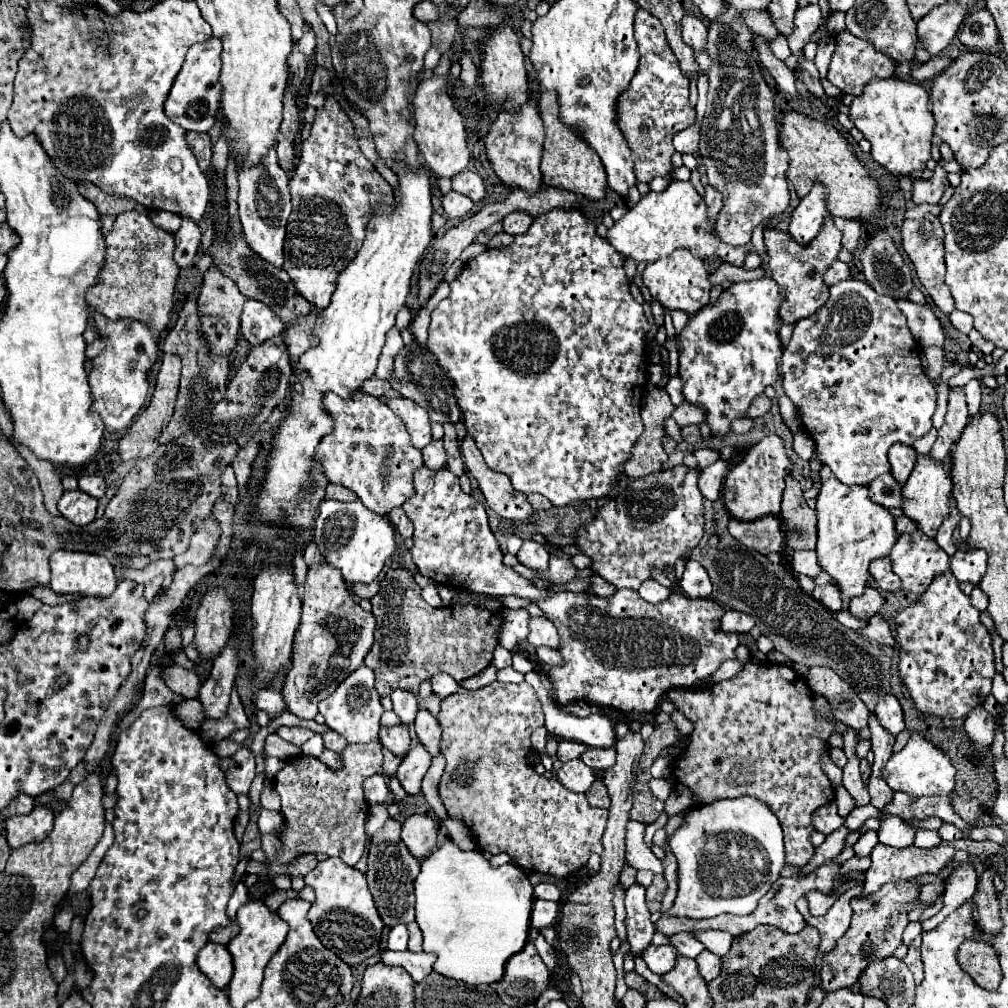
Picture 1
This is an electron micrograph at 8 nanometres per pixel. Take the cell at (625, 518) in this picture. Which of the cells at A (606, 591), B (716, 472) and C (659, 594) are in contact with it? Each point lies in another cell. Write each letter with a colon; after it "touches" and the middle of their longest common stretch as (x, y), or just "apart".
A: touches (606, 581)
B: touches (698, 487)
C: touches (643, 581)

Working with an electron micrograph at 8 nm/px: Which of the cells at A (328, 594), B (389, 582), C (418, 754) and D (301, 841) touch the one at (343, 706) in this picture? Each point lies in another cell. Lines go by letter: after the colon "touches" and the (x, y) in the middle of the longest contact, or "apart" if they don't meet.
A: touches (336, 687)
B: touches (374, 678)
C: apart
D: touches (362, 743)

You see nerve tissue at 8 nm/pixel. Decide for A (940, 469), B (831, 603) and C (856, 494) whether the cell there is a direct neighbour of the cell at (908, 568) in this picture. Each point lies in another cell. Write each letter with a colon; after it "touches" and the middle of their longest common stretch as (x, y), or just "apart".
A: touches (925, 534)
B: apart
C: touches (892, 545)

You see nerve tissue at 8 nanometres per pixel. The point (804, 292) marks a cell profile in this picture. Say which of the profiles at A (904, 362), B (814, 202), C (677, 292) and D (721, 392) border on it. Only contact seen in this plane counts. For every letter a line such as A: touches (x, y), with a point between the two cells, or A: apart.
A: touches (818, 309)
B: touches (812, 239)
C: apart
D: touches (780, 294)

